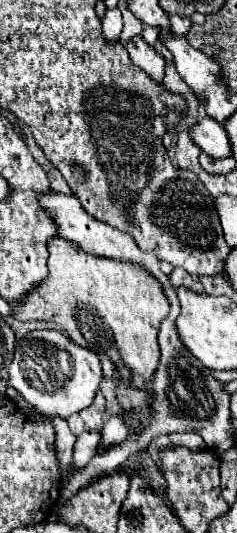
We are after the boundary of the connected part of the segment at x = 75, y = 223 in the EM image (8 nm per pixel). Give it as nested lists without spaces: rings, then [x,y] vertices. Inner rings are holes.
[[[46,191],[44,195],[38,195],[40,199],[40,207],[44,207],[44,211],[48,211],[48,215],[52,217],[52,221],[56,223],[56,229],[58,229],[58,235],[80,245],[84,251],[92,253],[92,255],[100,255],[100,257],[110,257],[110,259],[118,259],[118,261],[130,261],[130,263],[138,263],[142,267],[146,267],[164,287],[164,293],[170,301],[170,315],[168,319],[174,321],[178,315],[180,315],[180,305],[178,305],[178,299],[176,299],[176,291],[170,283],[170,279],[160,271],[158,267],[158,259],[150,253],[142,253],[138,249],[138,245],[134,243],[134,239],[102,221],[96,221],[92,215],[88,215],[82,207],[82,203],[76,199],[76,195],[62,195],[62,193],[54,193],[54,191]]]

